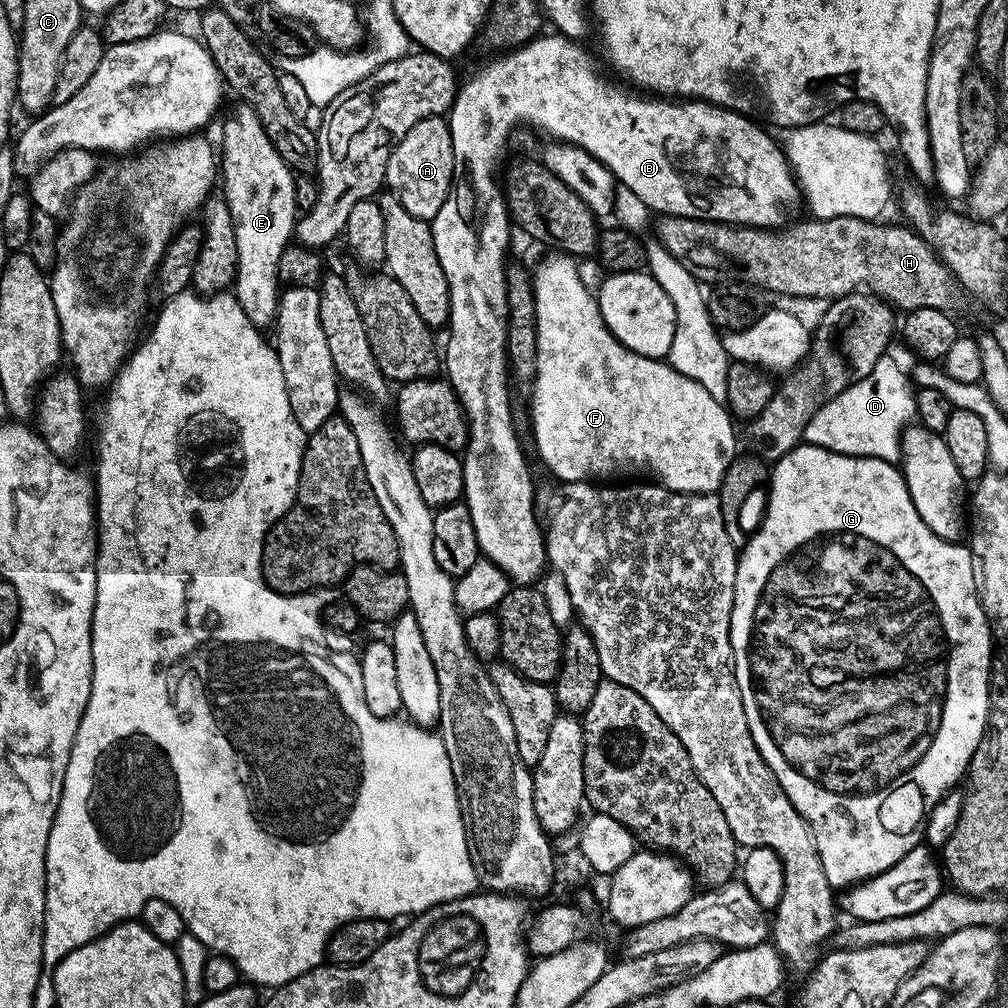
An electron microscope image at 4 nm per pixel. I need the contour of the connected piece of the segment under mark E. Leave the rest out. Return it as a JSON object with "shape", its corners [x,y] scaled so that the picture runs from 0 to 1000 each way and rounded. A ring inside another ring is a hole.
{"shape":[[[237,106],[231,109],[230,116],[222,123],[222,155],[220,151],[216,167],[220,179],[222,175],[220,193],[228,204],[236,246],[232,293],[244,315],[250,321],[263,323],[269,322],[276,313],[280,286],[276,256],[280,256],[294,229],[294,175],[277,155],[252,107]]]}

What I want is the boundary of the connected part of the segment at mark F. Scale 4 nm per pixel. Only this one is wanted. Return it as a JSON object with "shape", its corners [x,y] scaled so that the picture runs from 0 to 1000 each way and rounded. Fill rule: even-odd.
{"shape":[[[548,252],[552,254],[544,254],[536,263],[533,264],[532,270],[530,266],[530,285],[528,291],[532,297],[532,378],[526,383],[526,389],[528,389],[528,405],[526,404],[526,430],[532,436],[532,448],[536,451],[536,456],[549,468],[550,471],[556,475],[556,478],[560,480],[573,480],[576,478],[587,478],[592,474],[599,474],[595,472],[619,472],[615,474],[635,474],[638,468],[648,468],[650,475],[654,479],[658,480],[660,484],[669,486],[670,488],[704,488],[707,490],[713,489],[714,479],[717,476],[717,472],[721,468],[721,464],[726,460],[728,453],[731,451],[730,446],[730,429],[726,426],[728,422],[727,414],[724,412],[721,404],[715,398],[709,397],[709,395],[700,387],[700,383],[692,383],[692,379],[688,379],[688,375],[681,375],[681,371],[673,371],[673,367],[669,367],[667,362],[660,359],[658,356],[650,357],[649,355],[641,355],[637,351],[629,351],[629,347],[625,347],[621,343],[617,343],[617,339],[613,339],[613,335],[609,335],[609,331],[601,323],[601,319],[597,315],[595,311],[595,303],[592,295],[585,287],[579,283],[579,278],[575,275],[575,270],[571,267],[572,259],[568,255],[563,252]]]}

